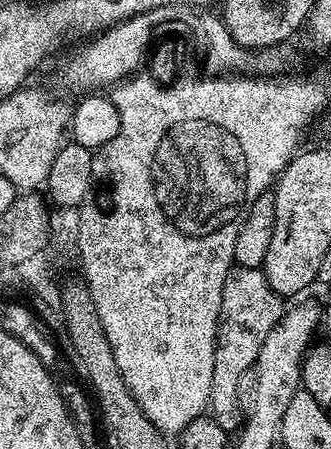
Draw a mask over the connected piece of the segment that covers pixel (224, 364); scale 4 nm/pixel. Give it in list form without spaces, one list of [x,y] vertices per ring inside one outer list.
[[[234,266],[227,274],[227,282],[223,282],[223,302],[217,323],[215,370],[211,378],[208,406],[212,420],[227,433],[236,433],[243,423],[242,413],[237,413],[237,403],[241,400],[237,387],[244,376],[246,379],[247,373],[257,360],[263,341],[279,323],[285,310],[283,298],[275,294],[275,290],[271,290],[261,268]]]

